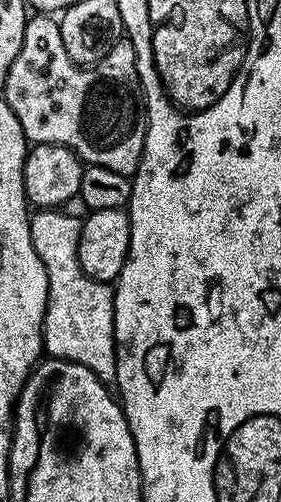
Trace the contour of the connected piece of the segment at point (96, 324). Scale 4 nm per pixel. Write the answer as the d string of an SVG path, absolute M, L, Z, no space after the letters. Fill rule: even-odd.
M59 217L60 219L29 218L30 241L34 241L34 253L42 261L48 278L48 304L44 314L44 351L51 358L74 361L86 365L94 377L112 385L116 381L116 338L114 337L114 287L111 283L94 281L86 277L78 261L78 241L80 240L81 220L76 217Z

